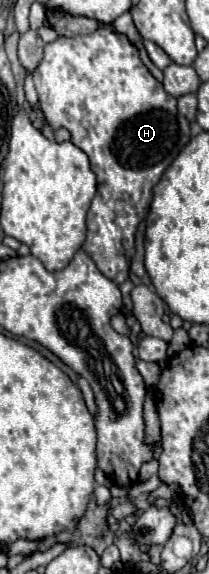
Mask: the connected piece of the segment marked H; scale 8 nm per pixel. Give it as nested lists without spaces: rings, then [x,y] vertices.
[[[100,24],[100,28],[88,36],[58,38],[56,42],[46,44],[44,58],[34,70],[34,84],[40,110],[44,112],[50,128],[54,132],[60,128],[70,132],[72,144],[88,154],[90,166],[98,178],[98,192],[88,210],[88,236],[82,244],[82,250],[94,260],[104,276],[116,284],[122,284],[130,274],[134,234],[150,210],[152,188],[158,184],[164,170],[172,164],[180,150],[188,144],[190,122],[178,114],[176,98],[170,96],[148,72],[138,56],[138,50],[128,42],[126,36],[116,34],[110,24]]]

